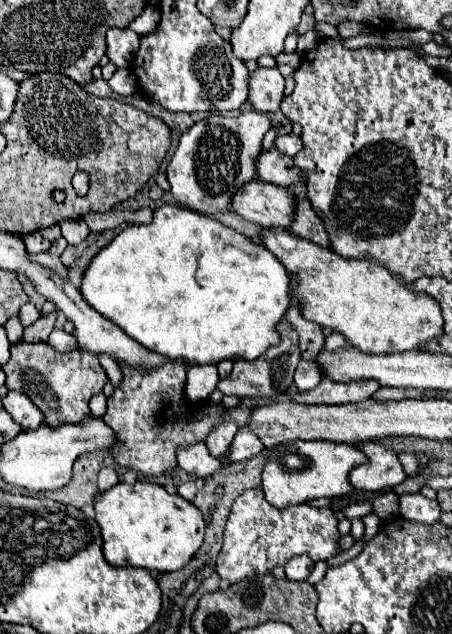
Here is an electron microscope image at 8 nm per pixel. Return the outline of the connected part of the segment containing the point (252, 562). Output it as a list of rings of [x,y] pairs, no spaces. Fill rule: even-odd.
[[[252,488],[246,490],[242,496],[238,496],[238,500],[232,506],[232,512],[228,516],[226,522],[226,530],[224,530],[224,544],[218,556],[218,576],[222,580],[226,580],[228,584],[236,584],[240,580],[250,580],[256,578],[256,572],[260,570],[260,576],[268,574],[270,570],[274,570],[276,566],[284,566],[288,564],[290,558],[294,556],[310,556],[314,562],[320,560],[330,560],[338,554],[342,554],[344,550],[340,548],[340,534],[338,534],[338,518],[334,516],[332,508],[316,508],[310,504],[302,504],[298,508],[276,508],[272,506],[266,498],[262,488]]]

